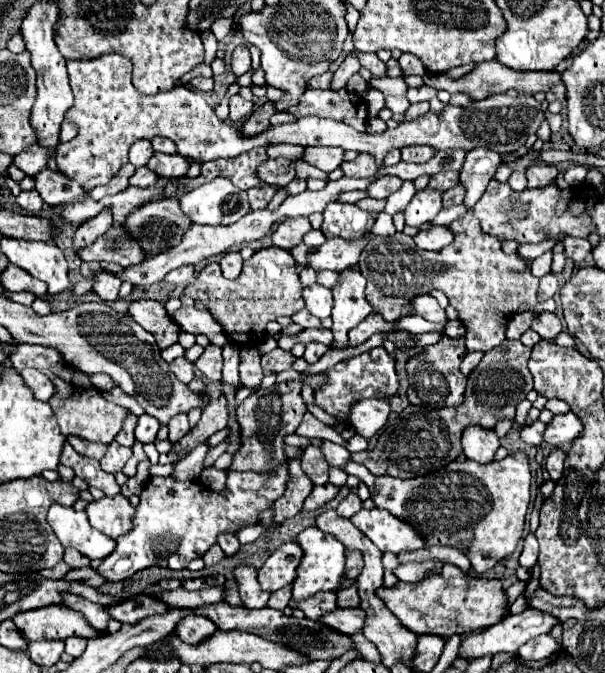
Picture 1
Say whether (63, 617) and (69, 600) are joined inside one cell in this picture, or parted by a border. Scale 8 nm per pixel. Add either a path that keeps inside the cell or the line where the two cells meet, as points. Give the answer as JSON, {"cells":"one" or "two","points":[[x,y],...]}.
{"cells":"two","points":[[63,605],[71,608],[73,611],[80,612],[88,621],[88,624],[92,625],[92,628],[103,634]]}

